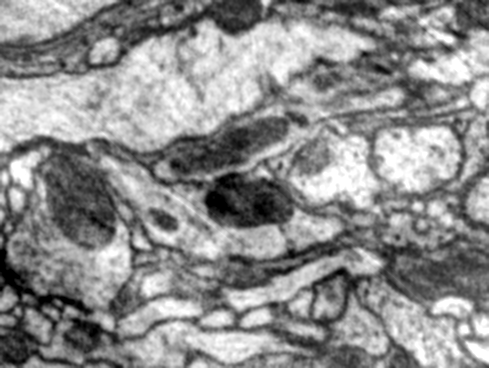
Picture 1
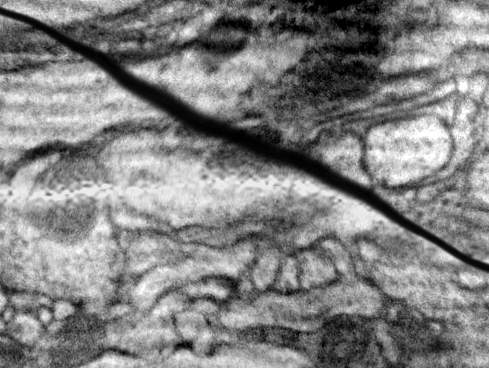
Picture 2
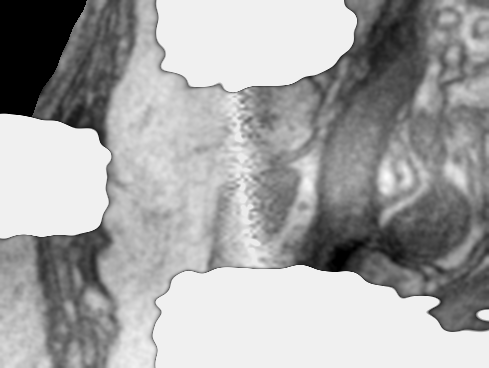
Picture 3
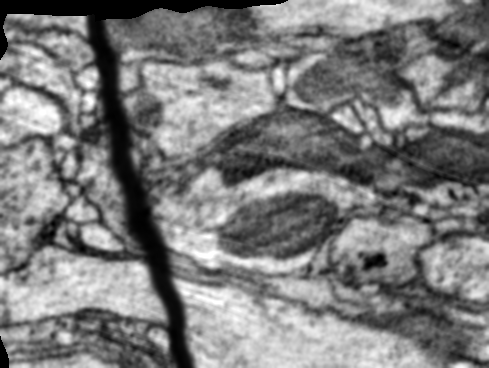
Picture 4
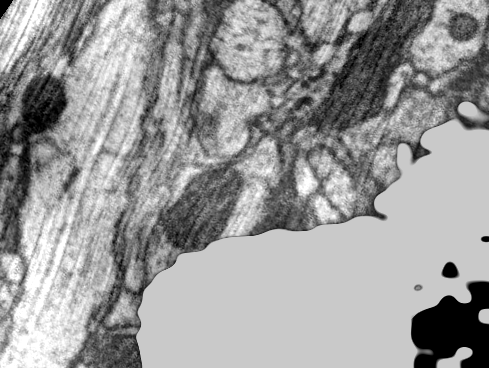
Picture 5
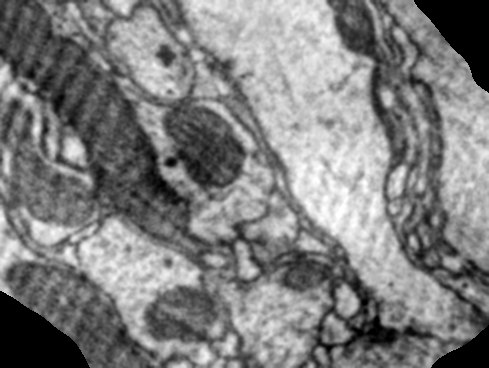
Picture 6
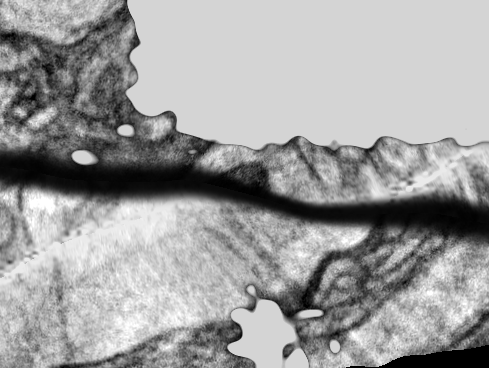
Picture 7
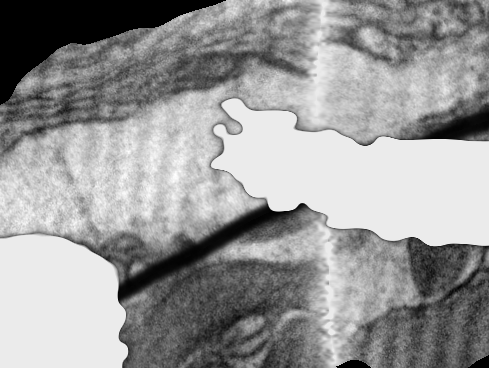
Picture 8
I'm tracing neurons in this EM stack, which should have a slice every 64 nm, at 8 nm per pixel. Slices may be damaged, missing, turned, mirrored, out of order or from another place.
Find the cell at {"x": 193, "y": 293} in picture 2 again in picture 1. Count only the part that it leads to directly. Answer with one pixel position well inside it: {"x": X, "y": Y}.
{"x": 218, "y": 318}

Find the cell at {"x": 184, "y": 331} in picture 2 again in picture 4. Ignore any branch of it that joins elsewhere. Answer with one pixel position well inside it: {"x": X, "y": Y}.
{"x": 248, "y": 58}

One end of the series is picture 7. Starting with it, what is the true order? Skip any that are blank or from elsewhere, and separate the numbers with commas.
7, 8, 3, 6, 4, 5, 1, 2

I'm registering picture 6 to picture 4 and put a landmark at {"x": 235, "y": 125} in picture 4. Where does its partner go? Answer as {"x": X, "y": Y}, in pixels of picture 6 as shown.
{"x": 142, "y": 236}

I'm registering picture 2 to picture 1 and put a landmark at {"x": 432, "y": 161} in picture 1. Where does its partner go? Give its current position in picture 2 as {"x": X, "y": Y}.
{"x": 420, "y": 153}

